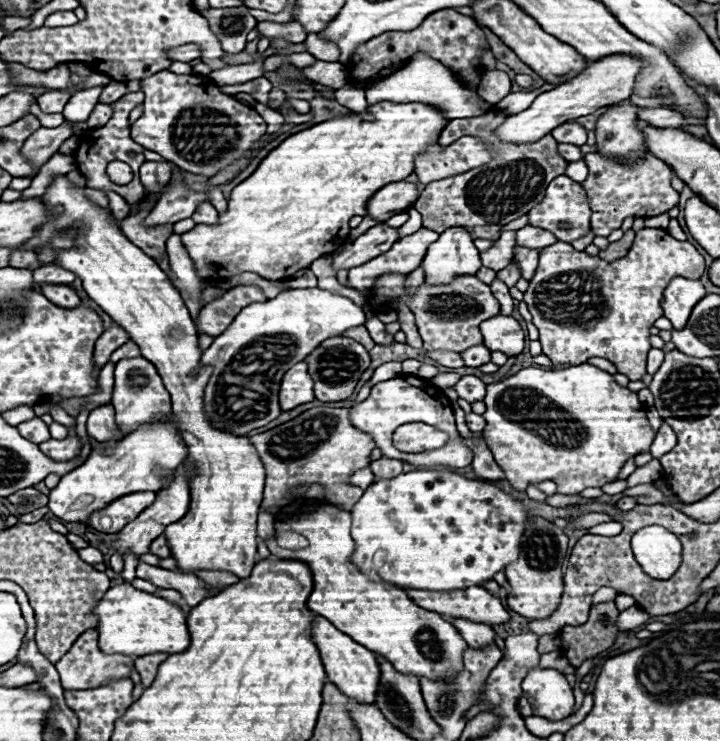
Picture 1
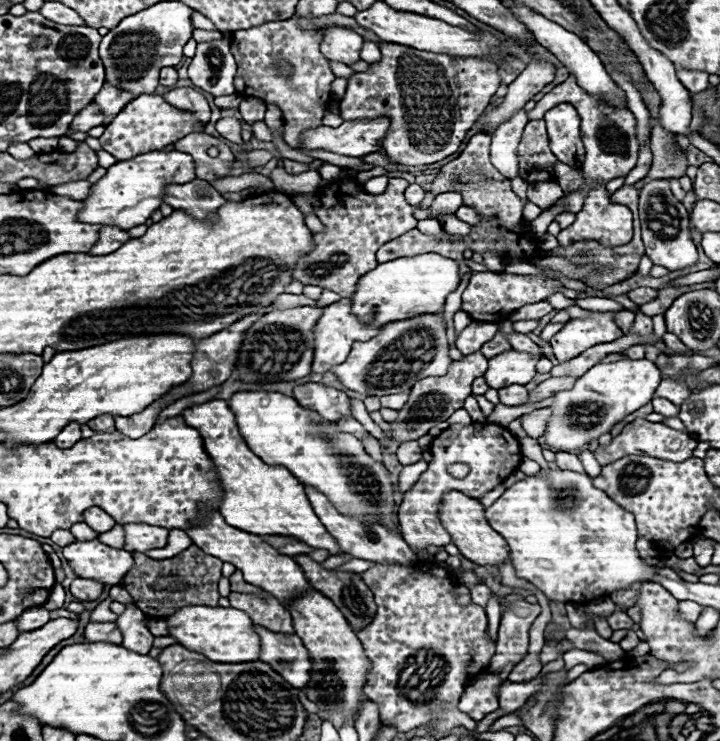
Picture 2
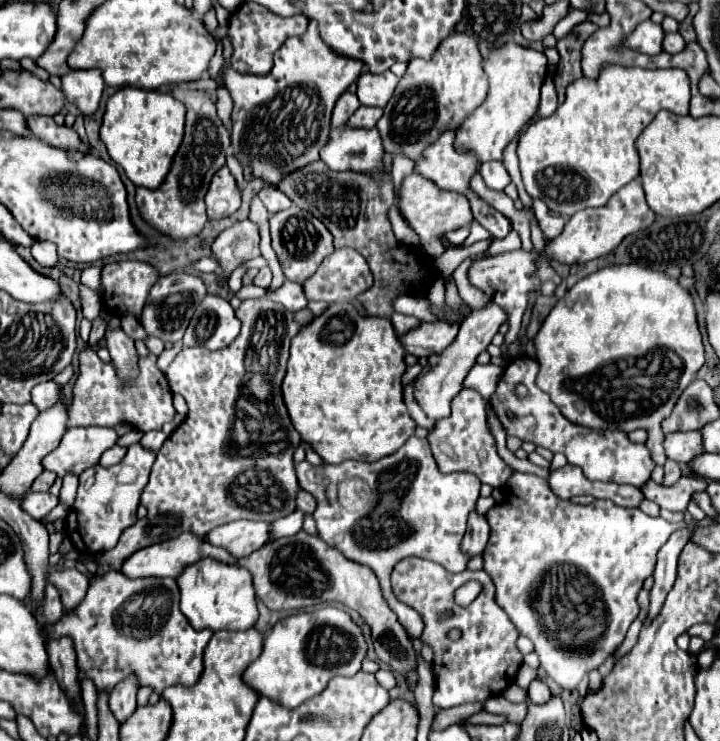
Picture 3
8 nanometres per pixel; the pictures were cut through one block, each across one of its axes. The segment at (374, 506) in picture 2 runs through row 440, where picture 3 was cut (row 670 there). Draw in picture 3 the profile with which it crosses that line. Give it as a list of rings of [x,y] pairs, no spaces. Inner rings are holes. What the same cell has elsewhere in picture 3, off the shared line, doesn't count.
[[[340,608],[298,612],[280,620],[264,638],[264,650],[244,672],[244,682],[260,696],[268,696],[286,708],[296,708],[320,694],[330,678],[354,676],[362,668],[368,644],[362,628]]]

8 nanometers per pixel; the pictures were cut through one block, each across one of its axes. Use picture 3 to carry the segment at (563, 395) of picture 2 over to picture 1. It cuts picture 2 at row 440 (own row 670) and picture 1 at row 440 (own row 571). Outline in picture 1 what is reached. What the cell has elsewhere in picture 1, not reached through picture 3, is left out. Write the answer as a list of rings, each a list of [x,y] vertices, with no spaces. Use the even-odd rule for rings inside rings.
[[[590,364],[570,366],[566,370],[522,368],[500,382],[488,384],[484,402],[484,440],[498,466],[502,466],[506,480],[518,492],[526,490],[528,484],[544,480],[554,480],[560,494],[578,494],[598,482],[612,482],[630,458],[648,452],[654,442],[654,430],[636,392],[618,386],[612,374]]]

